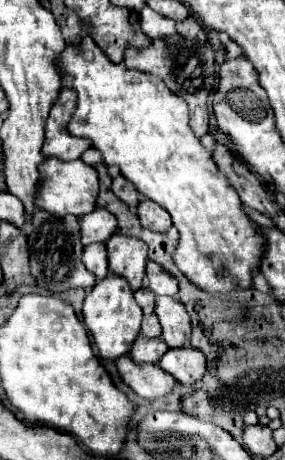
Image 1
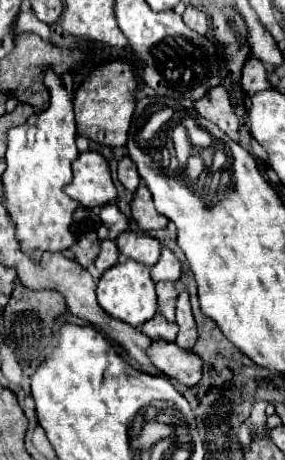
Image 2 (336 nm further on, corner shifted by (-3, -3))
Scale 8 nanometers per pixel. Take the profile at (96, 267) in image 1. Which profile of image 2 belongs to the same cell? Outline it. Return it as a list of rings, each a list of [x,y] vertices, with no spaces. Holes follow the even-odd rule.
[[[105,239],[105,241],[101,243],[101,253],[99,253],[97,259],[95,259],[95,267],[97,267],[97,271],[103,273],[103,271],[107,271],[109,267],[113,267],[117,261],[119,261],[119,251],[117,251],[115,241]]]

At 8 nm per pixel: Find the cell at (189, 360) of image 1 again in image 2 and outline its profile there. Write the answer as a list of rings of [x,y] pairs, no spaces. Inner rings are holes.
[[[153,341],[149,347],[151,363],[169,379],[179,381],[181,385],[193,387],[201,379],[203,363],[193,351],[179,349],[177,343]]]

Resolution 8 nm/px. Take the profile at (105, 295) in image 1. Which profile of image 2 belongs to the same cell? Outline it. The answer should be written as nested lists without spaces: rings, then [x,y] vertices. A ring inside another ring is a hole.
[[[127,259],[117,265],[113,265],[109,271],[105,271],[97,285],[97,301],[99,305],[115,319],[121,319],[133,327],[141,327],[147,319],[151,319],[157,313],[157,297],[155,297],[155,283],[149,277],[149,267]]]

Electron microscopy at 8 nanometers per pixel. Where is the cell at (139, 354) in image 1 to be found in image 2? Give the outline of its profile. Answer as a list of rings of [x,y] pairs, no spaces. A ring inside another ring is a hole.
[[[157,313],[153,319],[145,321],[141,325],[141,331],[149,335],[151,339],[163,339],[163,341],[175,341],[177,335],[177,323],[169,323],[161,313]]]

